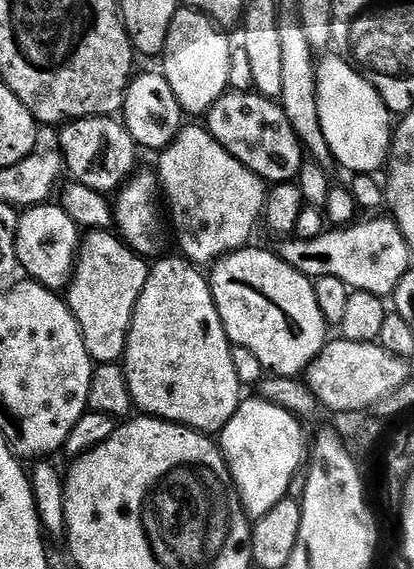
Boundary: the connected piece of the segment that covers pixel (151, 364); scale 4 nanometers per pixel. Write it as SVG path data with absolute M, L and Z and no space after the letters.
M175 255L176 257L161 256L155 266L149 268L148 276L144 278L144 286L140 292L140 297L136 300L136 308L133 309L128 327L128 341L124 344L124 356L122 364L124 374L128 380L130 387L130 395L132 396L133 406L141 414L149 417L155 417L161 421L170 421L173 425L183 425L189 429L195 429L205 435L216 435L223 431L230 423L230 419L235 415L237 407L242 403L242 386L238 379L238 371L234 371L234 363L229 349L230 342L224 336L224 324L216 310L216 304L212 298L212 287L207 276L204 277L199 268L193 262L185 259L183 256Z

